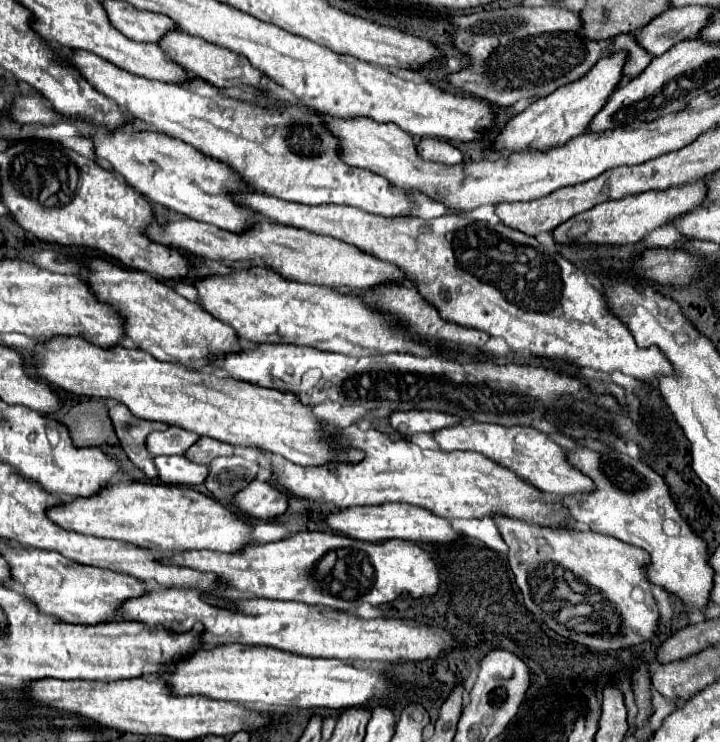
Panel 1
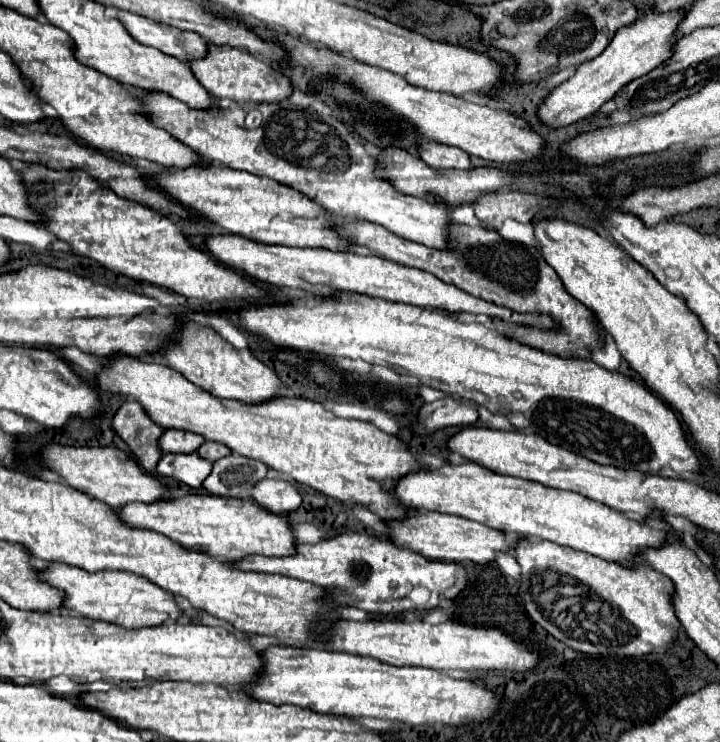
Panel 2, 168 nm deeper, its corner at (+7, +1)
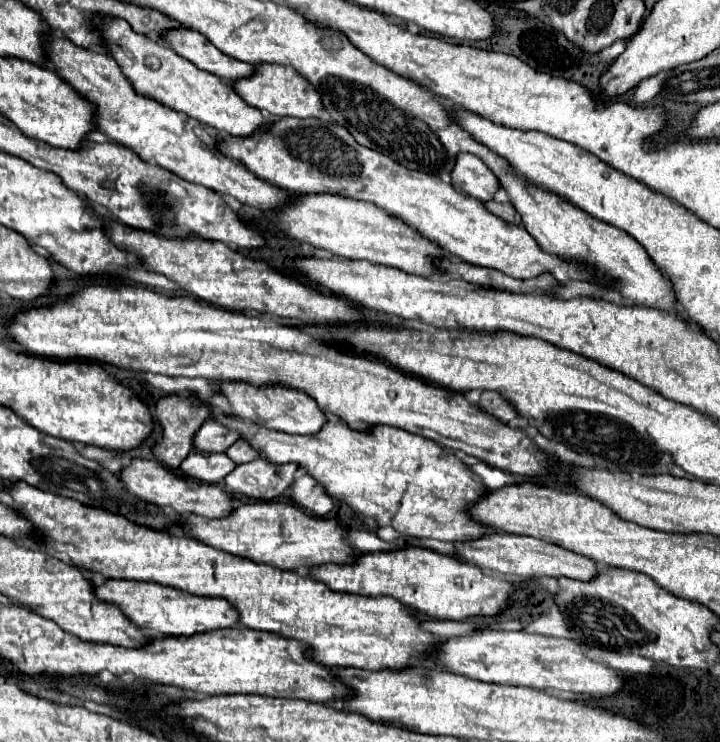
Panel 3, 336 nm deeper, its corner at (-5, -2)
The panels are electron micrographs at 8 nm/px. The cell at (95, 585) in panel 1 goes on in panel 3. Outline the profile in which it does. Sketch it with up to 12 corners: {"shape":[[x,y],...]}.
{"shape":[[108,579],[116,603],[150,637],[240,625],[226,599],[148,581]]}

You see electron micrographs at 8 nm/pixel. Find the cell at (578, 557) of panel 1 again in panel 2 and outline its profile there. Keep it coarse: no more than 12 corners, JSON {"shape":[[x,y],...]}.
{"shape":[[530,538],[512,554],[528,616],[584,654],[676,638],[674,586]]}

